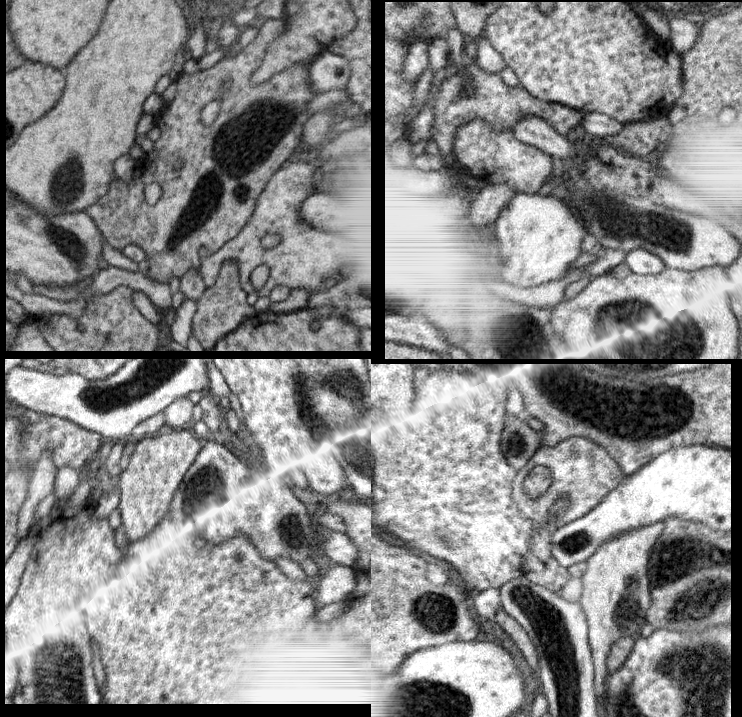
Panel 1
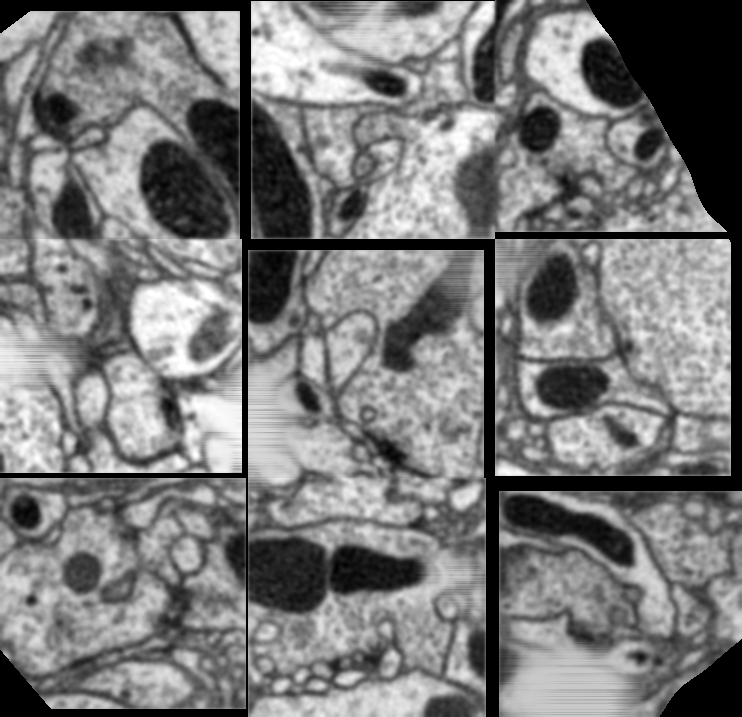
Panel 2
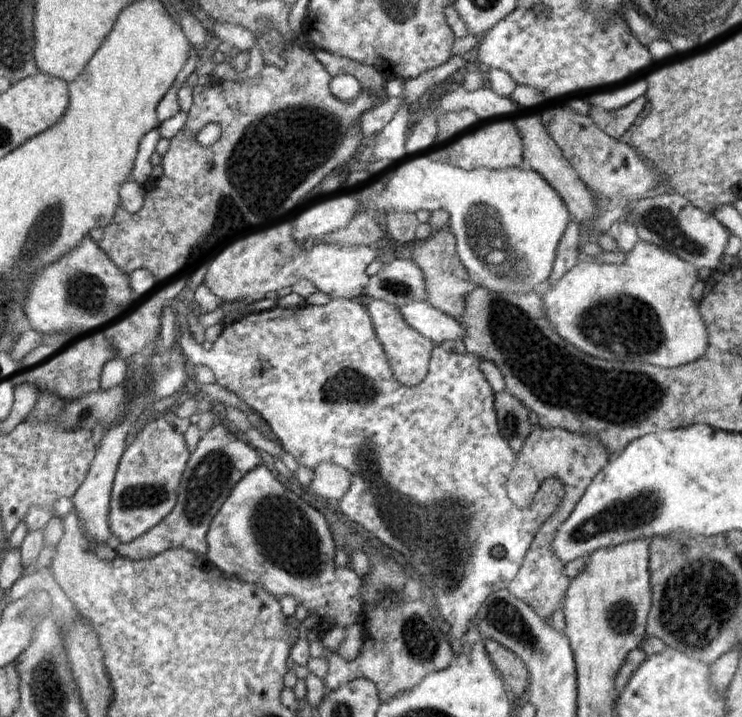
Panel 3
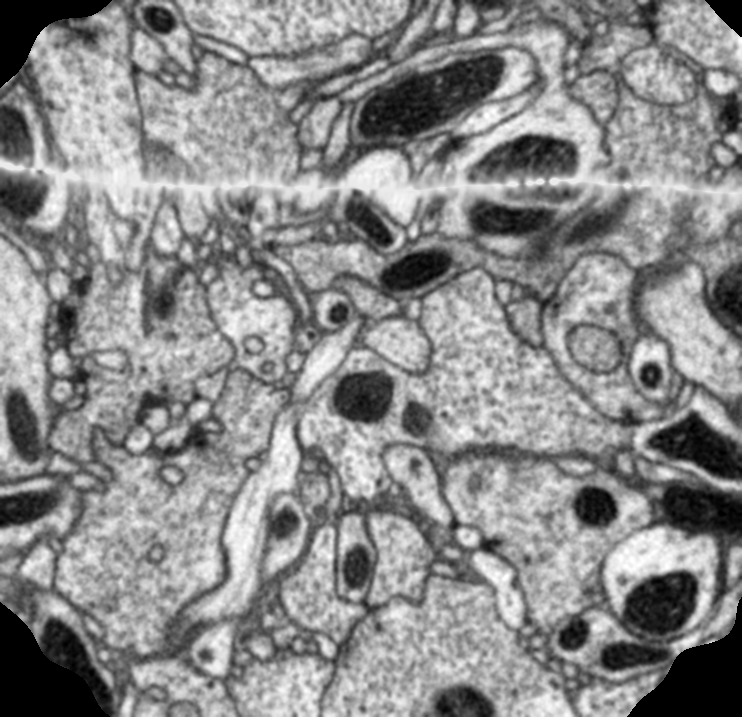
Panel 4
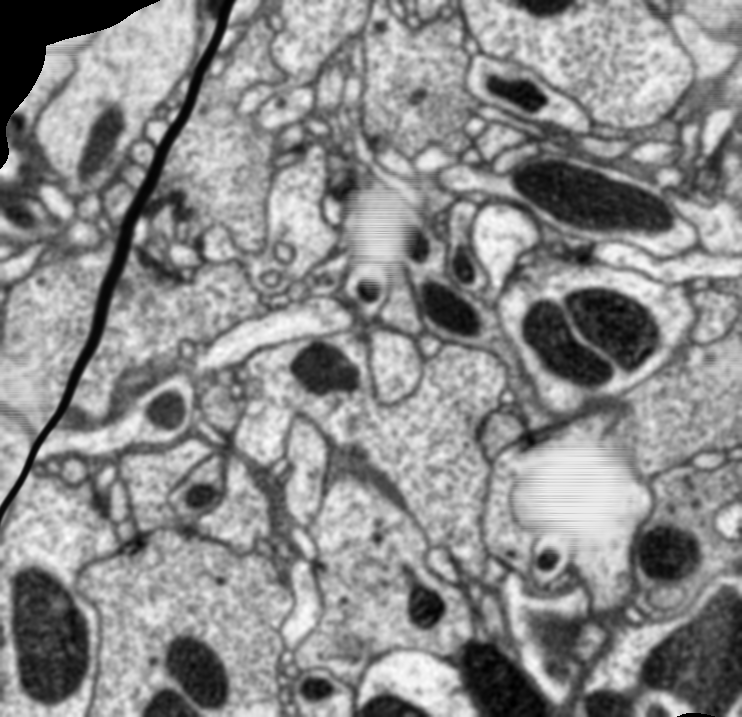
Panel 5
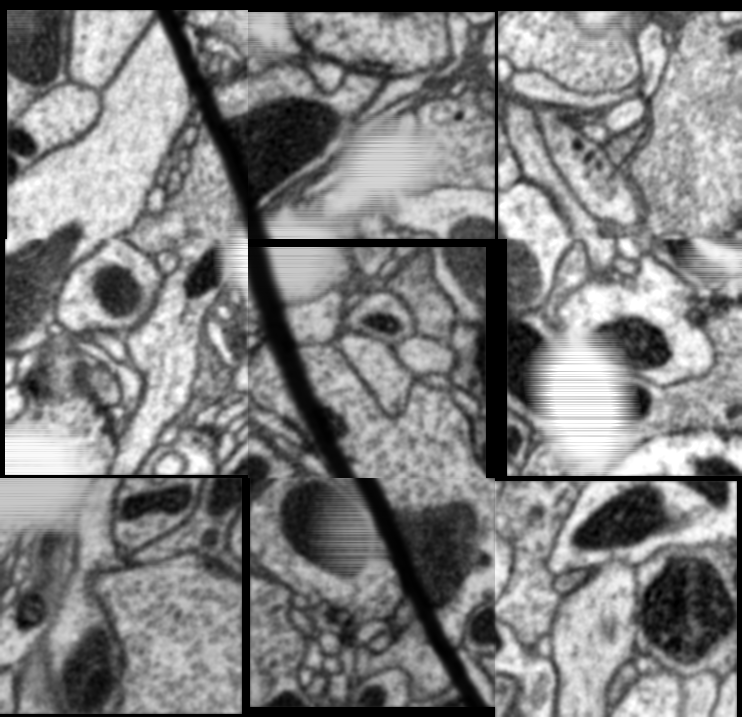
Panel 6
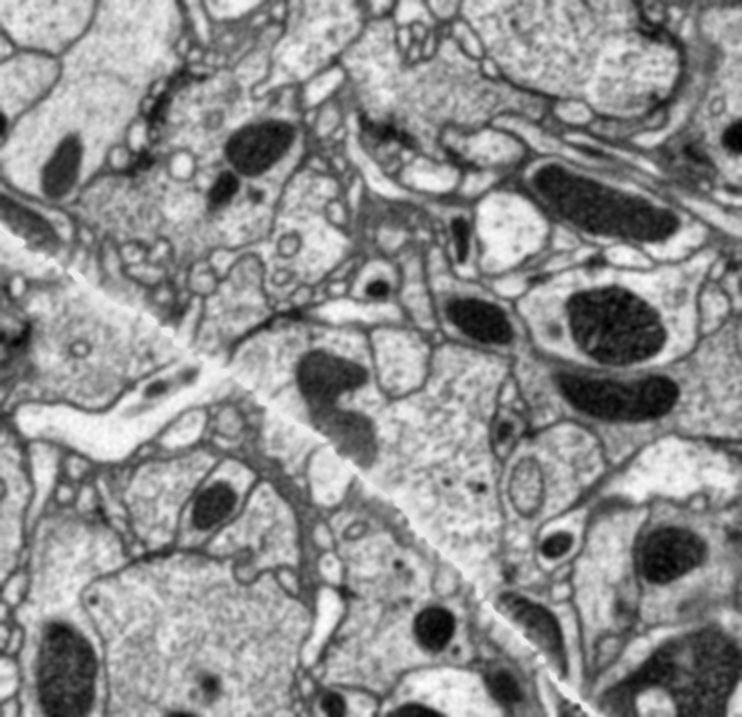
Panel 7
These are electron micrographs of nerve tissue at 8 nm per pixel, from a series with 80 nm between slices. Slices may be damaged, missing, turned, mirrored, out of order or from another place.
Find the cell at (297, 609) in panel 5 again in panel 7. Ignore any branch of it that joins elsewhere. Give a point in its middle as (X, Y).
(329, 607)

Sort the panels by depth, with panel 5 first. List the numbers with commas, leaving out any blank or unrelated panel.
5, 4, 7, 1, 2, 3, 6

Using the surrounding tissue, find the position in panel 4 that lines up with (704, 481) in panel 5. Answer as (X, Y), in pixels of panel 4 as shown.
(721, 214)

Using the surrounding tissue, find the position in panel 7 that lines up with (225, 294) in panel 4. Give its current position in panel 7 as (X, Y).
(305, 186)

